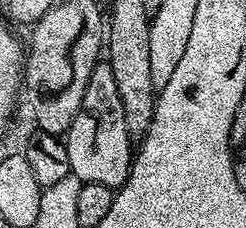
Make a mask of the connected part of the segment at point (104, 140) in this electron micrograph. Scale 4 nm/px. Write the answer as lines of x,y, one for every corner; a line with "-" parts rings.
99,60
92,68
92,76
88,76
88,88
84,88
80,112
76,120
72,120
69,130
64,135
64,141
70,173
79,182
117,188
128,180
132,161
132,140
128,136
128,124
124,124
124,107
120,105
120,91
116,88
109,61

